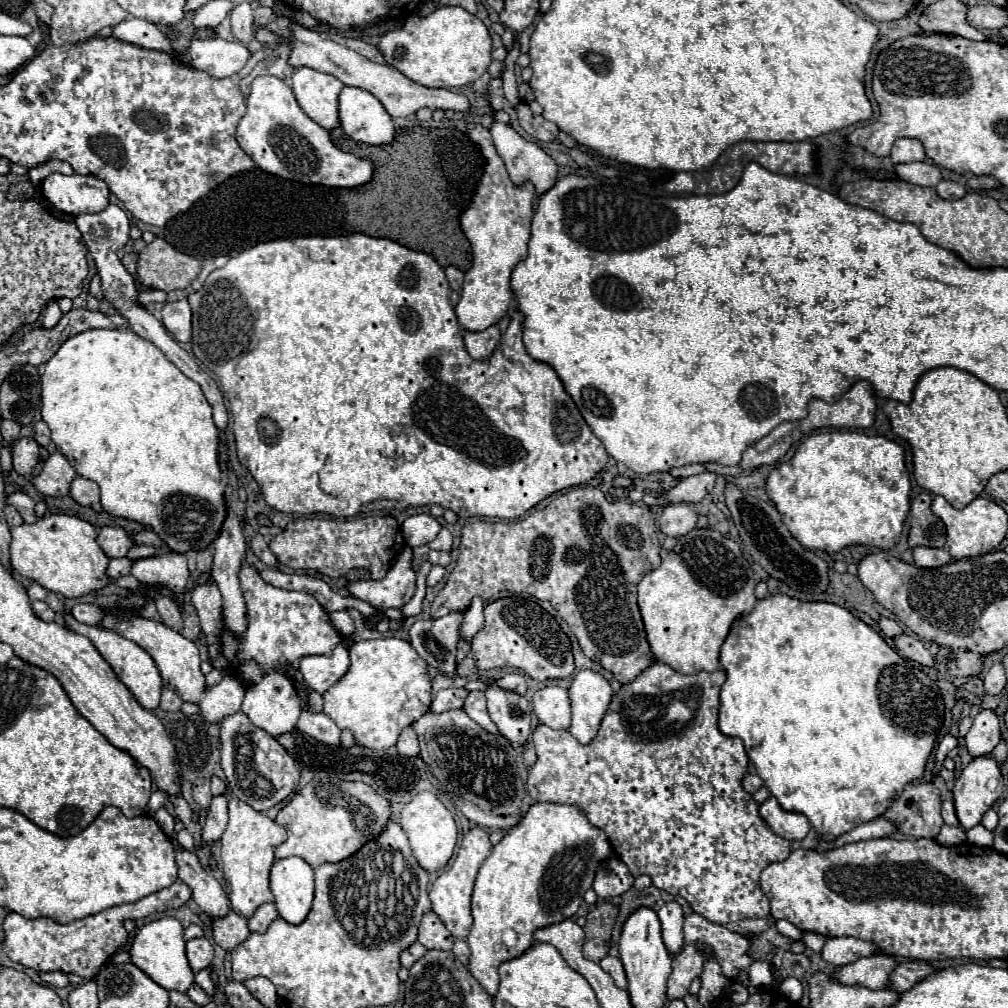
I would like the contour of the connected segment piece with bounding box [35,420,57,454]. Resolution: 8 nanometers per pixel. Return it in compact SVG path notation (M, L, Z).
M43 420L35 424L35 440L37 440L49 454L53 454L53 452L57 450L57 446L55 446L53 440L51 440L51 432L49 432L49 428L47 428L47 424L45 424Z

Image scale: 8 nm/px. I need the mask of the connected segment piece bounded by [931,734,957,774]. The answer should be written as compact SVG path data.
M945 736L941 742L939 742L939 746L937 746L937 752L935 752L935 766L933 766L933 774L939 774L939 770L943 768L943 760L947 758L947 754L953 750L957 746L957 738L953 738L953 736Z

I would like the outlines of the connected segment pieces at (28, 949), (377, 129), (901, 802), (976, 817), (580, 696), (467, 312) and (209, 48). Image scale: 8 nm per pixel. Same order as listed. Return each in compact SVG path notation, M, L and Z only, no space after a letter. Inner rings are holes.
M177 880L169 888L149 894L133 904L113 906L95 916L87 916L87 918L81 918L81 920L65 924L65 926L55 924L49 918L27 920L27 918L11 912L11 914L7 914L7 918L3 922L3 930L5 930L3 950L13 962L23 964L25 968L33 968L37 972L51 972L51 970L59 970L65 974L75 972L81 978L89 980L99 972L99 968L105 964L105 960L109 956L113 956L113 952L127 942L127 932L123 928L125 918L143 918L151 912L179 908L189 898L191 898L191 888L187 884L183 884L181 880Z
M345 86L339 94L339 122L355 142L369 146L389 144L395 128L383 104L367 90Z
M931 782L907 784L885 810L883 818L893 822L899 834L913 838L935 838L943 826L939 790Z
M991 756L975 758L955 780L953 802L963 830L971 830L1001 798L1001 770Z
M579 670L569 686L573 722L569 732L587 744L595 738L599 722L611 702L613 690L607 678L593 670Z
M467 122L465 128L467 138L479 146L481 156L485 158L483 174L473 190L471 204L461 212L459 222L465 238L471 242L473 262L465 274L465 284L461 290L461 300L455 306L455 314L459 324L465 330L479 332L493 324L497 324L511 308L513 294L509 290L509 276L513 268L527 258L527 244L529 244L529 226L533 218L533 202L535 202L535 186L527 180L521 186L515 186L505 170L501 156L495 150L491 134L481 124ZM491 184L503 184L503 190L491 196L487 188Z
M207 38L193 40L187 54L179 56L179 62L215 78L229 78L245 66L249 56L249 50L241 42Z

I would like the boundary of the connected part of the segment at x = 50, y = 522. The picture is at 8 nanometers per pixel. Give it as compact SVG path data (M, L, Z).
M51 514L35 524L11 528L11 566L23 578L39 582L43 588L63 596L81 598L89 592L103 590L109 584L109 556L97 544L97 530L77 516Z

